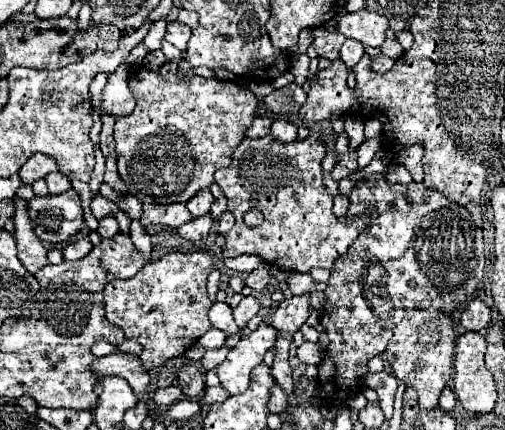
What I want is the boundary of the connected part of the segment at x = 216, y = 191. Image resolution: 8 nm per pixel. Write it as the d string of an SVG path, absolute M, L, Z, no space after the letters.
M214 184L214 186L210 186L210 192L214 194L214 204L212 204L212 208L210 208L210 216L214 218L214 222L218 222L220 220L220 216L228 210L228 204L226 204L226 196L222 194L222 190Z

